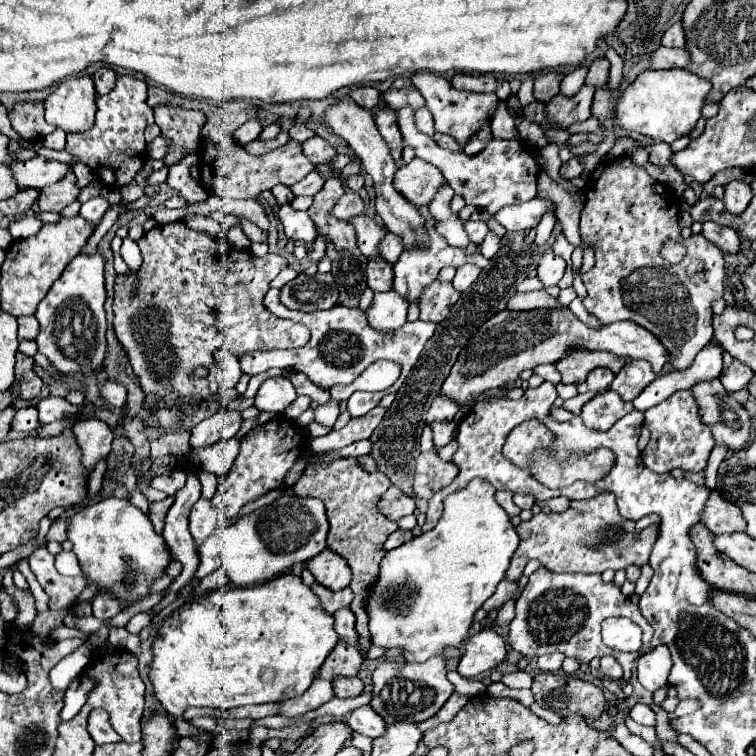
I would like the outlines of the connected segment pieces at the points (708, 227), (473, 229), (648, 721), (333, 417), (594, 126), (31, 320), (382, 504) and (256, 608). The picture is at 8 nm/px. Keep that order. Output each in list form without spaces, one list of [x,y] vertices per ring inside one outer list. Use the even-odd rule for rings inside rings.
[[[707,221],[707,223],[703,223],[703,235],[727,255],[739,253],[739,249],[741,249],[741,239],[739,239],[737,231],[731,227],[723,227],[719,223]]]
[[[467,221],[465,223],[465,231],[467,231],[467,235],[469,235],[469,239],[473,241],[473,243],[483,243],[483,239],[485,239],[485,235],[487,235],[487,225],[485,225],[485,221]]]
[[[635,703],[635,705],[631,707],[629,715],[631,715],[633,721],[637,721],[637,723],[641,723],[641,725],[655,725],[655,715],[653,715],[653,711],[651,711],[649,707],[639,705],[639,703]]]
[[[329,399],[327,403],[323,403],[323,405],[319,405],[317,409],[315,409],[315,421],[317,423],[321,423],[321,425],[329,425],[329,427],[333,427],[333,423],[337,421],[337,417],[339,417],[339,401],[335,401],[335,399]]]
[[[590,116],[589,119],[584,121],[583,123],[575,123],[568,127],[567,129],[569,133],[574,134],[578,132],[589,132],[595,133],[601,137],[601,141],[604,139],[603,131],[599,127],[598,120],[593,116]]]
[[[19,317],[19,341],[35,341],[37,331],[39,331],[39,323],[35,317]]]
[[[391,485],[383,497],[379,499],[379,511],[389,519],[389,521],[399,521],[405,515],[411,515],[415,511],[415,501],[413,497],[407,497],[401,493],[399,487]]]
[[[279,575],[267,583],[255,585],[255,587],[229,587],[229,589],[215,589],[207,597],[201,597],[193,603],[183,605],[181,609],[175,609],[171,615],[165,617],[163,625],[159,627],[159,637],[153,641],[153,661],[149,665],[149,681],[153,685],[155,697],[161,703],[161,707],[175,719],[183,717],[183,711],[189,707],[219,707],[219,709],[235,709],[241,705],[253,705],[253,703],[281,703],[285,699],[293,699],[303,695],[309,685],[315,679],[315,673],[319,671],[321,663],[327,659],[327,655],[337,645],[337,633],[333,629],[333,617],[327,615],[317,599],[317,595],[301,581],[301,577],[295,575]]]

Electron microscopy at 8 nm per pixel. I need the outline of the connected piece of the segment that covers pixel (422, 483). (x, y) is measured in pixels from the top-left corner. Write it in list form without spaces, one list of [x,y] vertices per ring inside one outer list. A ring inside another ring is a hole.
[[[435,451],[419,453],[415,461],[415,479],[413,479],[413,493],[417,497],[429,499],[433,493],[449,485],[457,477],[457,467],[449,461],[441,461]]]

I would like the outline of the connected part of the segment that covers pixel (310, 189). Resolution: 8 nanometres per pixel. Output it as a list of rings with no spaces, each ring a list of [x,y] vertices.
[[[311,171],[307,177],[303,177],[301,181],[297,181],[295,185],[291,185],[291,191],[295,195],[309,195],[309,197],[313,197],[315,193],[321,191],[323,183],[325,183],[325,177],[319,175],[317,171]]]

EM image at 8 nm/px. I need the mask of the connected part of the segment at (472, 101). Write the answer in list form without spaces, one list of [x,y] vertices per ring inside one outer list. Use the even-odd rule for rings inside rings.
[[[417,73],[413,75],[413,85],[421,91],[425,105],[429,107],[429,111],[435,117],[435,131],[439,133],[449,133],[451,137],[457,139],[457,143],[461,143],[461,147],[465,147],[465,143],[483,127],[483,123],[491,121],[491,117],[495,115],[499,97],[495,93],[469,93],[469,91],[457,91],[453,87],[449,87],[451,83],[443,77],[443,75],[433,75],[433,73]]]

